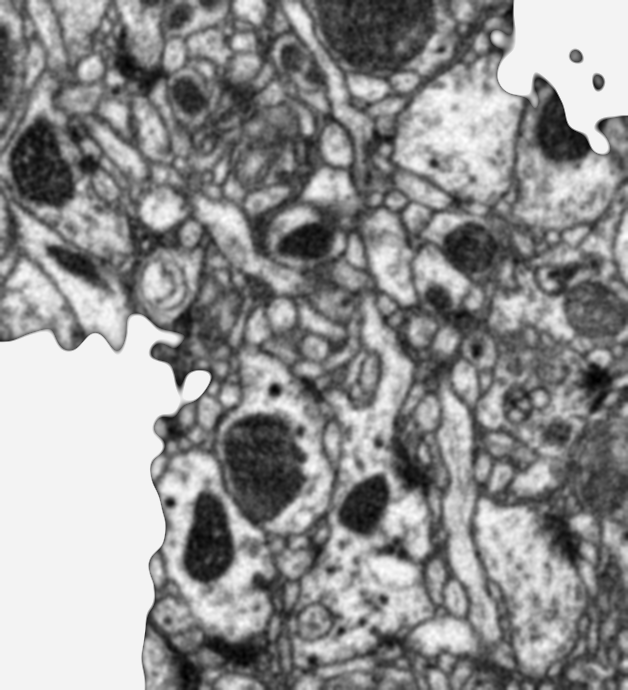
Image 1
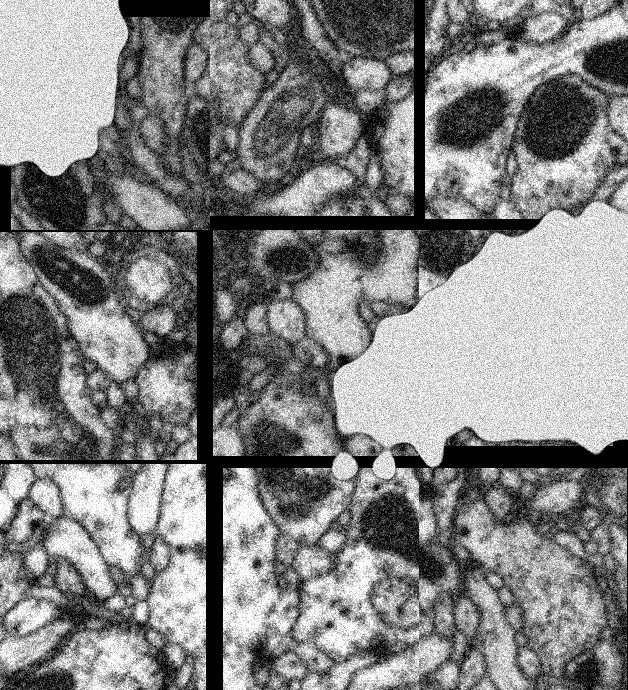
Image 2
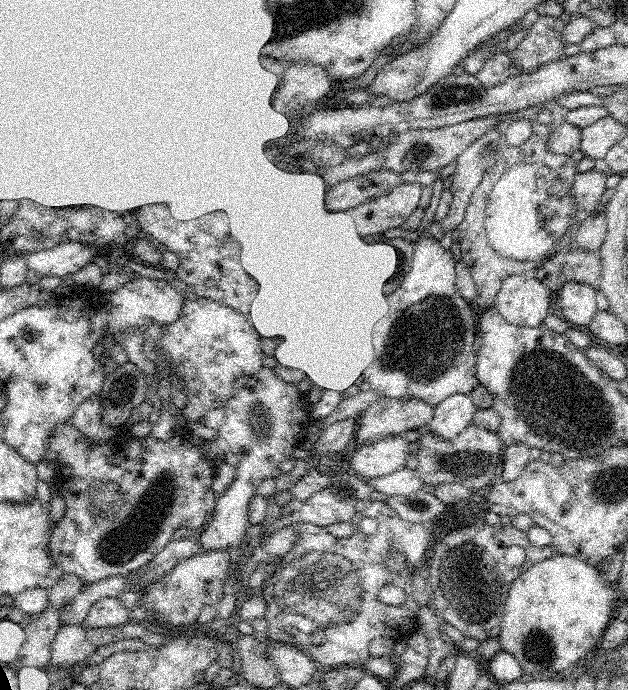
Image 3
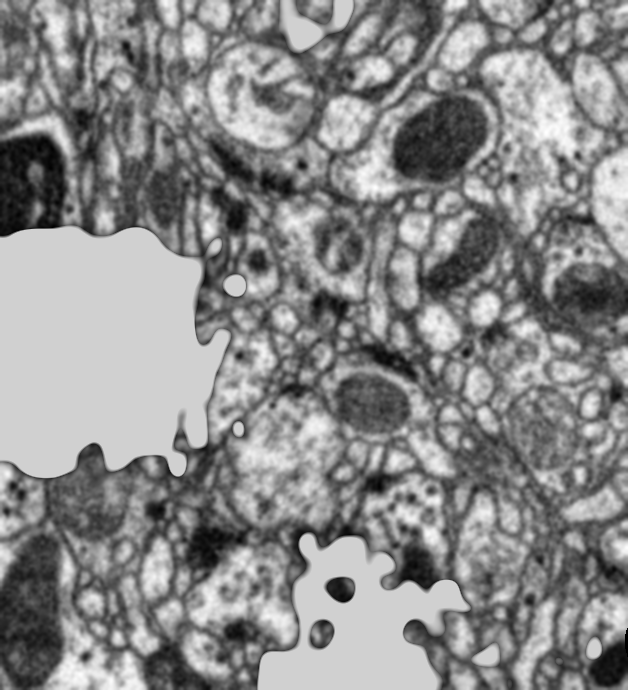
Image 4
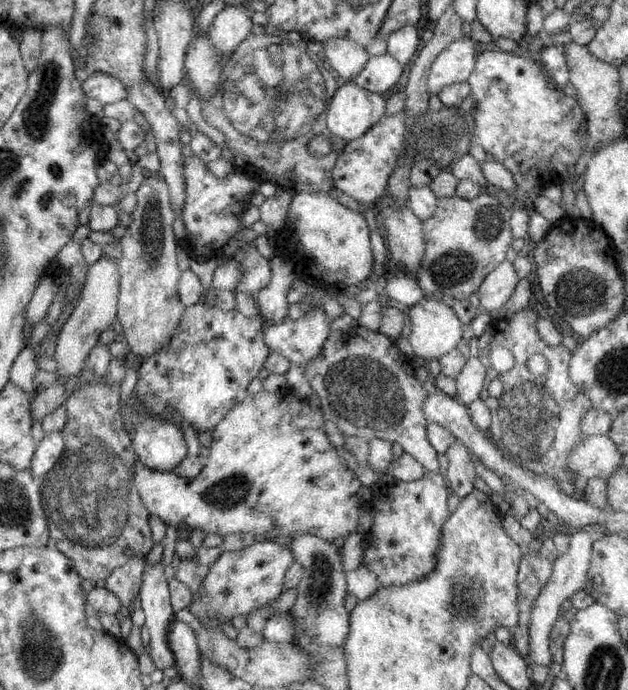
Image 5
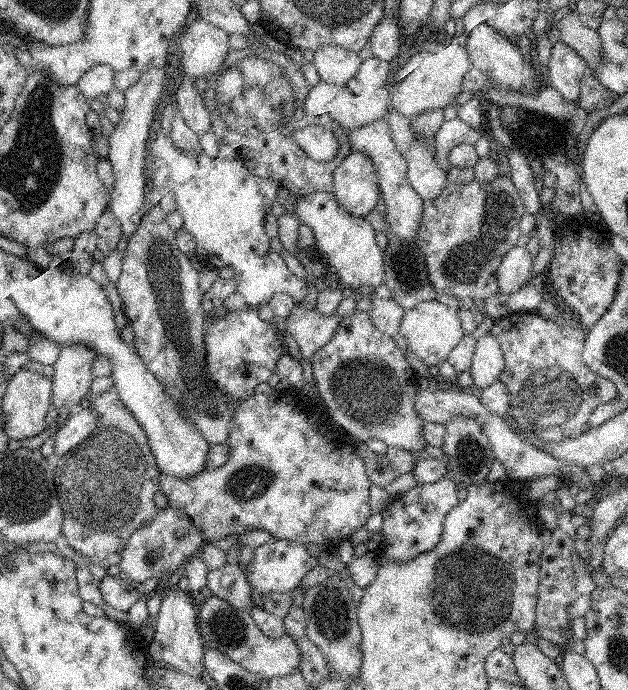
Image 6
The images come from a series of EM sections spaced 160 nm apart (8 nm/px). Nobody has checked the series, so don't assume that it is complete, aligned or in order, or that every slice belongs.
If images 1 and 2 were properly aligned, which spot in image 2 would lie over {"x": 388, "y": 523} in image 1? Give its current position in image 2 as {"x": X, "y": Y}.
{"x": 400, "y": 532}

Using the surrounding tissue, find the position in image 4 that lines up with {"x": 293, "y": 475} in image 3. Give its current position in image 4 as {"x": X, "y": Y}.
{"x": 436, "y": 399}

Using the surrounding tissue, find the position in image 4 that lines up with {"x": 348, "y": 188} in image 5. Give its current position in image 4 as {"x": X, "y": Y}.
{"x": 342, "y": 196}

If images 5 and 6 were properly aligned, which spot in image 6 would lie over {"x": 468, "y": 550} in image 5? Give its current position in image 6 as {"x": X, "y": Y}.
{"x": 479, "y": 545}

